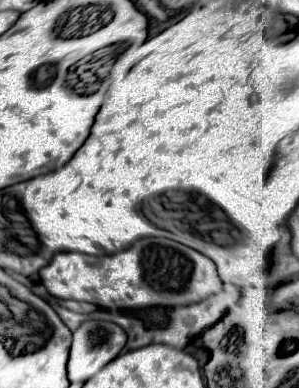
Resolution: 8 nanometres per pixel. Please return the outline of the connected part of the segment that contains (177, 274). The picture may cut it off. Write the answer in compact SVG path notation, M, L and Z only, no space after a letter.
M139 239L133 247L119 251L115 255L81 255L81 253L57 253L47 267L39 271L41 283L47 291L57 299L75 299L87 301L101 309L147 309L147 307L177 307L177 305L191 305L195 301L203 301L209 295L215 295L223 289L223 283L217 275L215 263L201 255L199 251L185 247L171 239Z

